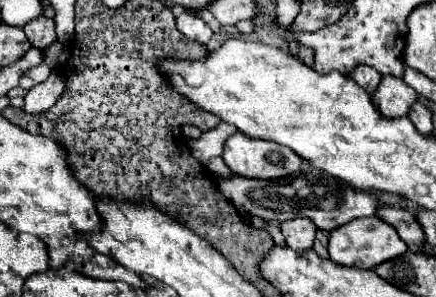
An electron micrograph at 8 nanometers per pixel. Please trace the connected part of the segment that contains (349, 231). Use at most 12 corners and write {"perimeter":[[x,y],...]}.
{"perimeter":[[377,216],[357,218],[329,236],[329,258],[371,270],[407,252]]}

